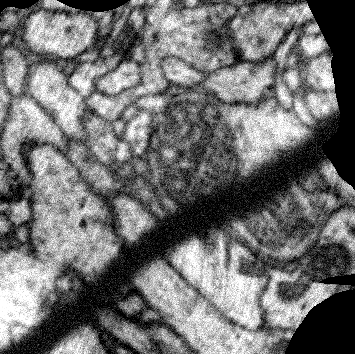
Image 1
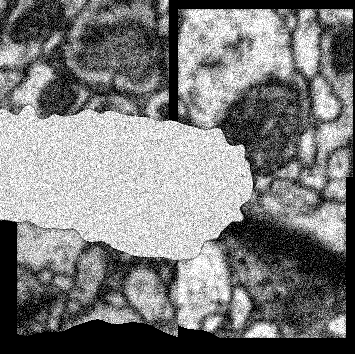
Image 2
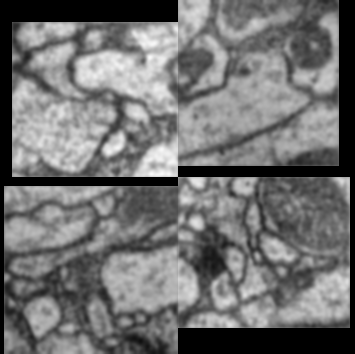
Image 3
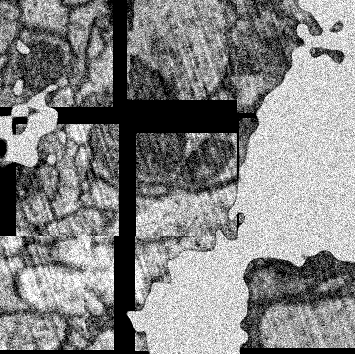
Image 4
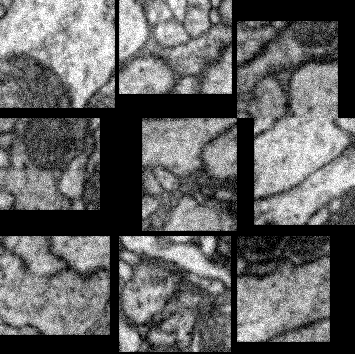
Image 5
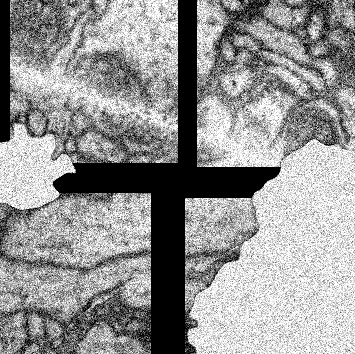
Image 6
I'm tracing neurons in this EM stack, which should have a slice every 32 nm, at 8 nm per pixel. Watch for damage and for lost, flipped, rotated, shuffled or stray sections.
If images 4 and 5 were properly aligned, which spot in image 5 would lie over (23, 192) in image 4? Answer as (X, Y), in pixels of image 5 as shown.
(153, 18)

